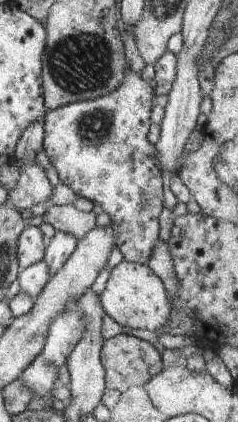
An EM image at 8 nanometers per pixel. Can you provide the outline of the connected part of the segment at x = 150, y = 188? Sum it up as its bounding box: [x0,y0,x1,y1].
[41,67,163,264]

